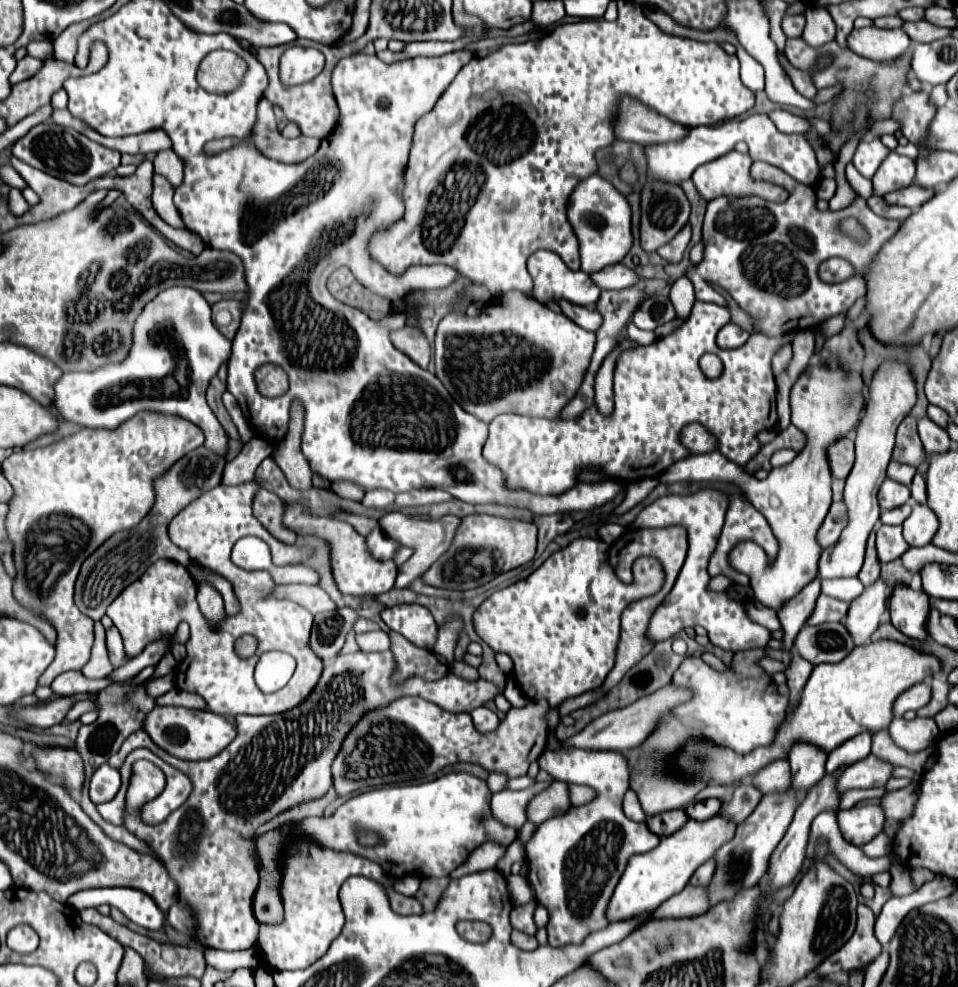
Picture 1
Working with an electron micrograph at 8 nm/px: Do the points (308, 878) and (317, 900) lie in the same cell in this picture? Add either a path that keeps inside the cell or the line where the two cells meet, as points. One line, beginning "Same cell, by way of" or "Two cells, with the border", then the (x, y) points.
Same cell, by way of (316, 889)

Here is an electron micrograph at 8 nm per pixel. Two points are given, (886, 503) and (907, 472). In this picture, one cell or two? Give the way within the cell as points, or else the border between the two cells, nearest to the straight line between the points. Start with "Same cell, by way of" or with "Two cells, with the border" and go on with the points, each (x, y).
Two cells, with the border (888, 474), (893, 481), (898, 481), (899, 483), (903, 483), (903, 485), (910, 486)

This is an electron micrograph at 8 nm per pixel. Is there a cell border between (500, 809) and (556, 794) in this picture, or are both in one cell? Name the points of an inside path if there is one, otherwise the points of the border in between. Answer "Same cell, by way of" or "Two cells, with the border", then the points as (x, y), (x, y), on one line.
Two cells, with the border (528, 820), (527, 809), (529, 803), (539, 793), (545, 792), (552, 785), (552, 781)

